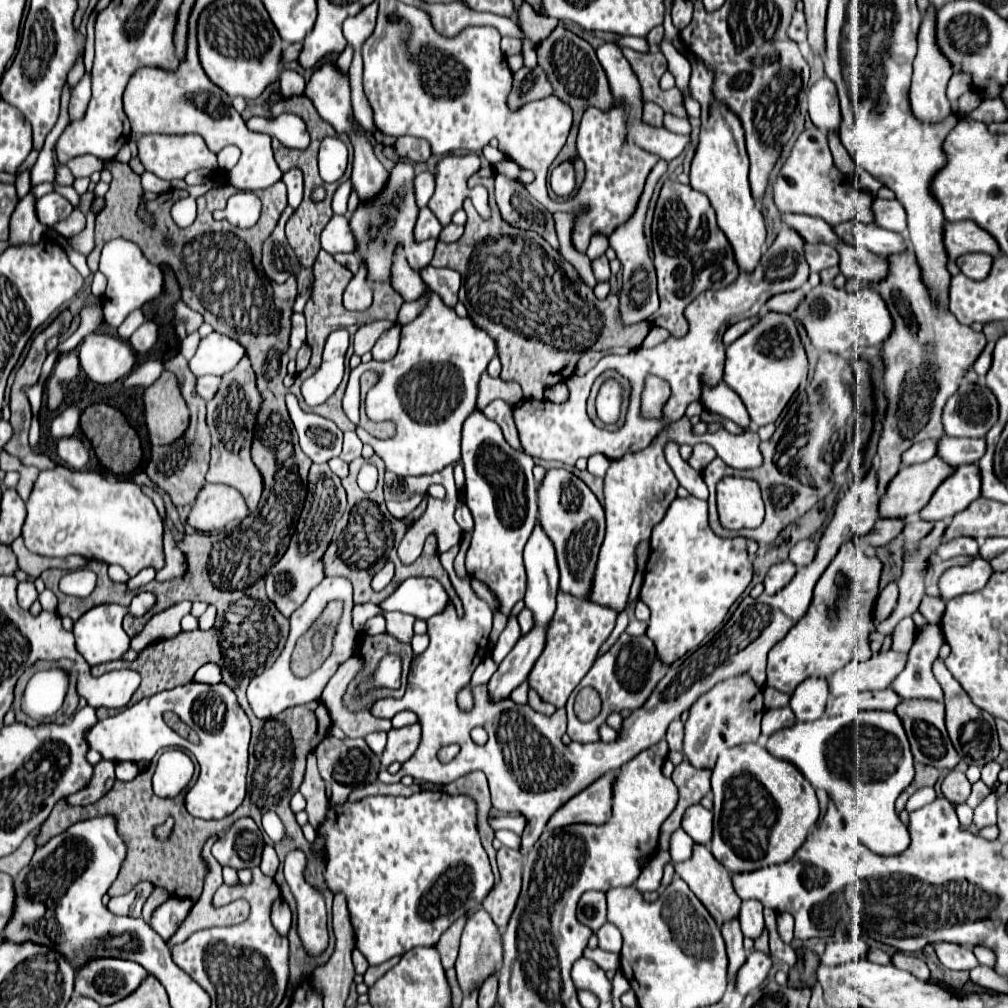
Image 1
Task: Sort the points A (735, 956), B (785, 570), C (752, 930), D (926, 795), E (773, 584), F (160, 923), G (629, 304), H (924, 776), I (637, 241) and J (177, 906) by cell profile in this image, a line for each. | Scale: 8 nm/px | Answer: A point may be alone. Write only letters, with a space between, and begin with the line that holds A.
A
B E
C
D
F J
G I
H

